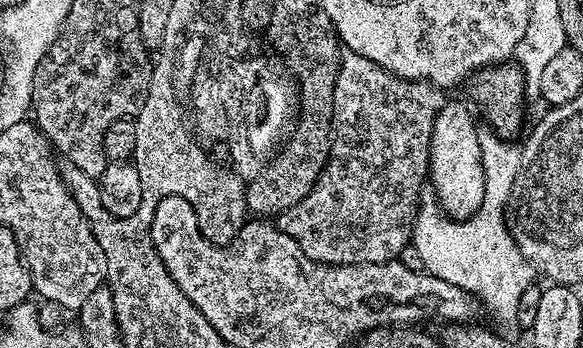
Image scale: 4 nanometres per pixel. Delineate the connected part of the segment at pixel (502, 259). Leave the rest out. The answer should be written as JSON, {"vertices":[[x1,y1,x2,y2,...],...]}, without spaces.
{"vertices":[[495,131,481,132,484,198,480,210,465,221,458,221,445,215,435,200,421,200,416,216,412,218,410,238,411,248,416,248,423,272,446,279,446,283,454,283,454,287,462,287,462,291,476,298,483,308,485,305,498,320,509,323,515,322,522,291,534,283,533,267,514,243,506,220,514,179,518,179,518,167,522,167,521,146,512,143]]}

